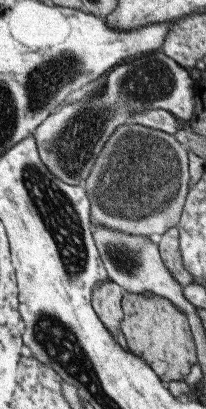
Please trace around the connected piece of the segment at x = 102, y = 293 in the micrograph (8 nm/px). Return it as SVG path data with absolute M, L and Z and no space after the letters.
M104 281L95 287L92 293L91 305L98 313L100 319L115 335L119 335L122 331L122 319L124 313L122 311L121 299L125 295L126 289L117 282Z

